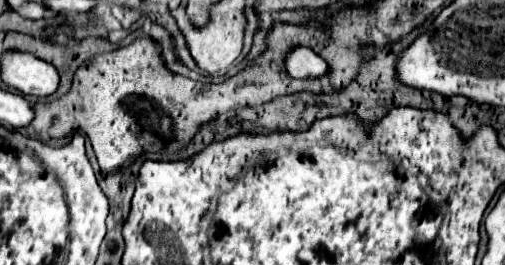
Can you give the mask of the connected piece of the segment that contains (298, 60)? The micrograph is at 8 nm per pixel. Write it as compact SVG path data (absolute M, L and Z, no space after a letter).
M309 48L293 50L291 58L287 58L287 70L293 78L323 78L329 74L329 66L323 58Z

